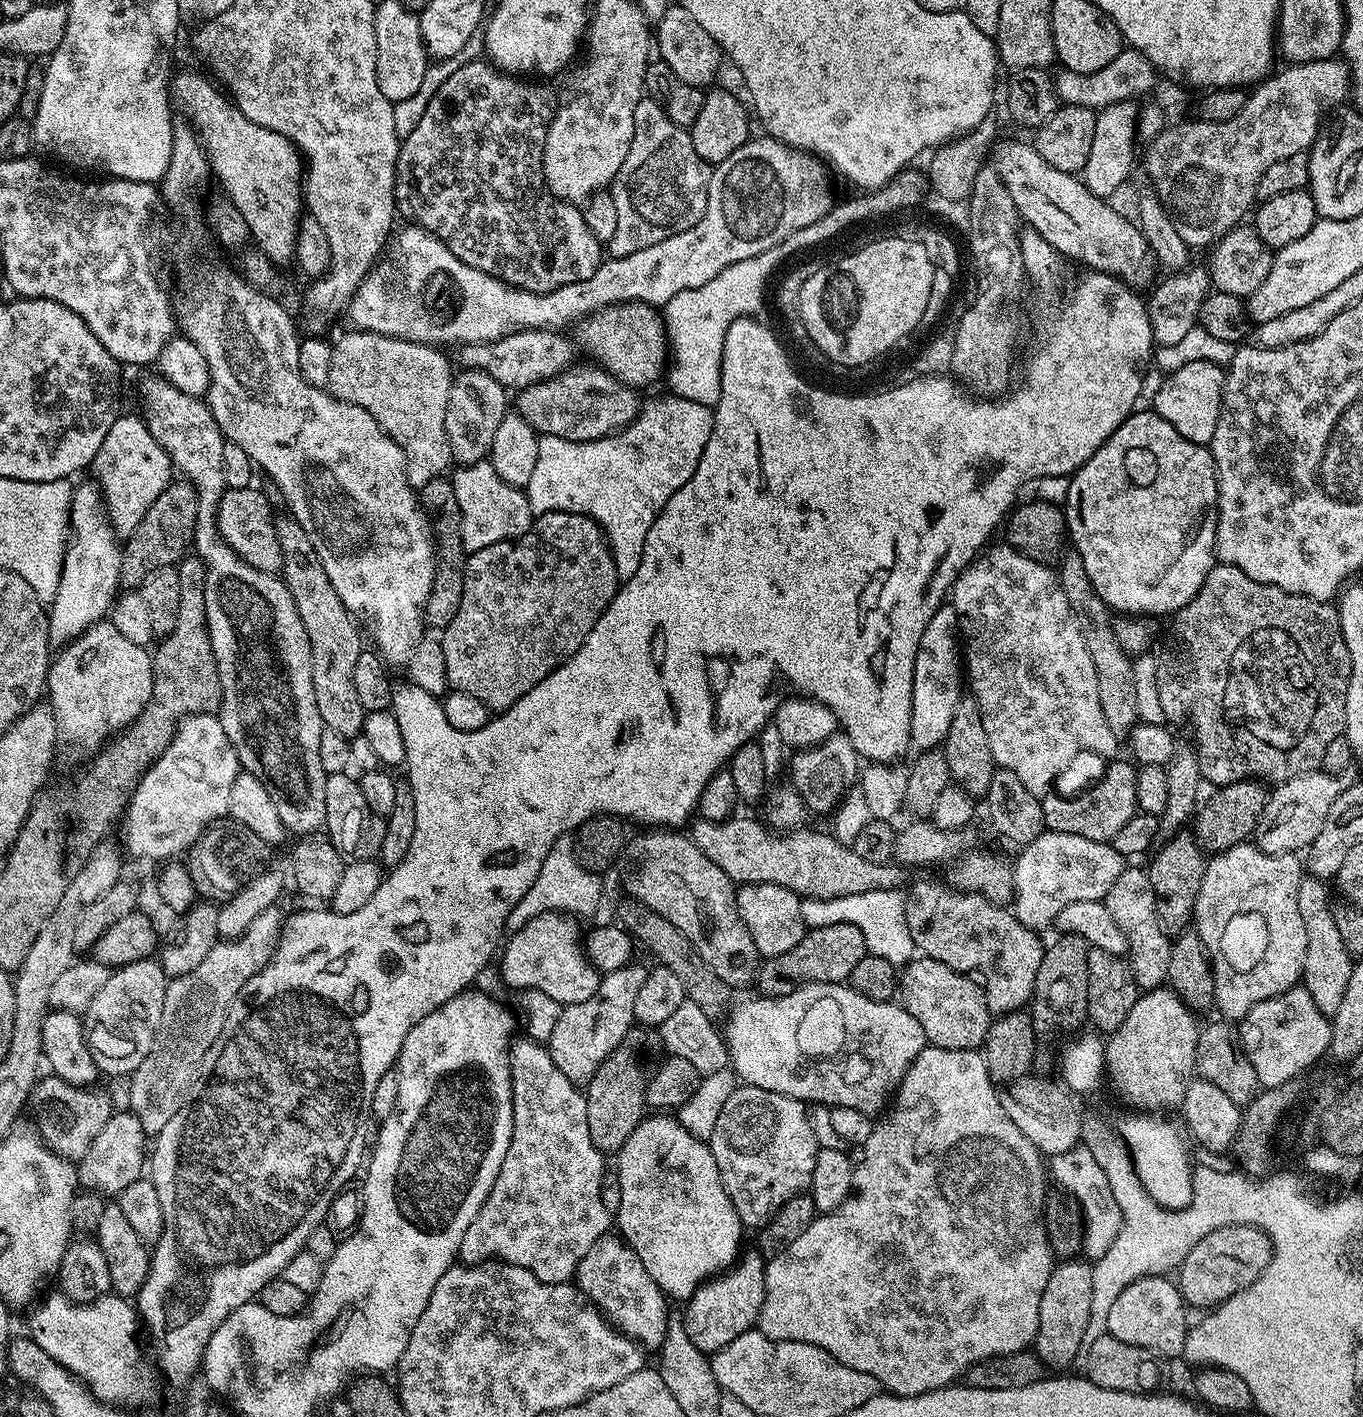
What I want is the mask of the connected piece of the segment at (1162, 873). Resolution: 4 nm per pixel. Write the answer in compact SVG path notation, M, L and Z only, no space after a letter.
M1181 830L1167 837L1160 849L1155 849L1156 857L1146 864L1150 886L1154 886L1158 922L1169 938L1180 936L1189 931L1196 914L1198 890L1202 890L1202 878L1206 867L1206 853L1191 831Z

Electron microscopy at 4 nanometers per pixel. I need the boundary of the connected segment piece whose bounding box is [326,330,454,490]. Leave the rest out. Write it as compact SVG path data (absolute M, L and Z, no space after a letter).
M348 330L348 333L332 344L332 357L330 358L330 376L326 385L327 391L335 396L337 400L345 400L351 404L362 406L362 410L366 410L370 415L380 423L382 430L391 436L396 445L402 449L407 457L408 481L410 486L419 490L422 486L426 486L426 482L430 482L436 476L443 476L449 471L448 464L453 463L452 451L450 450L450 442L446 438L446 402L448 401L448 391L454 379L454 368L448 365L448 360L443 356L441 349L436 346L427 344L415 344L414 342L406 342L398 338L390 338L389 336L378 336L373 332L358 332Z

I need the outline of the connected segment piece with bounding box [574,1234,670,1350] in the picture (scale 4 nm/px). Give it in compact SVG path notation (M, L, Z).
M619 1235L603 1236L590 1246L576 1268L574 1284L590 1303L610 1319L613 1328L620 1329L637 1344L656 1350L664 1343L670 1315L669 1301L654 1278L646 1274L646 1266L642 1266L638 1254L634 1254L632 1247L624 1243Z

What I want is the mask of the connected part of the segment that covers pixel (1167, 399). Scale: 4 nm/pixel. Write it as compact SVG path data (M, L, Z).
M1190 362L1182 366L1182 370L1174 370L1163 377L1160 389L1153 398L1151 407L1182 438L1186 438L1195 444L1211 445L1214 438L1214 426L1218 426L1218 414L1222 406L1222 394L1224 393L1225 369L1217 362Z

